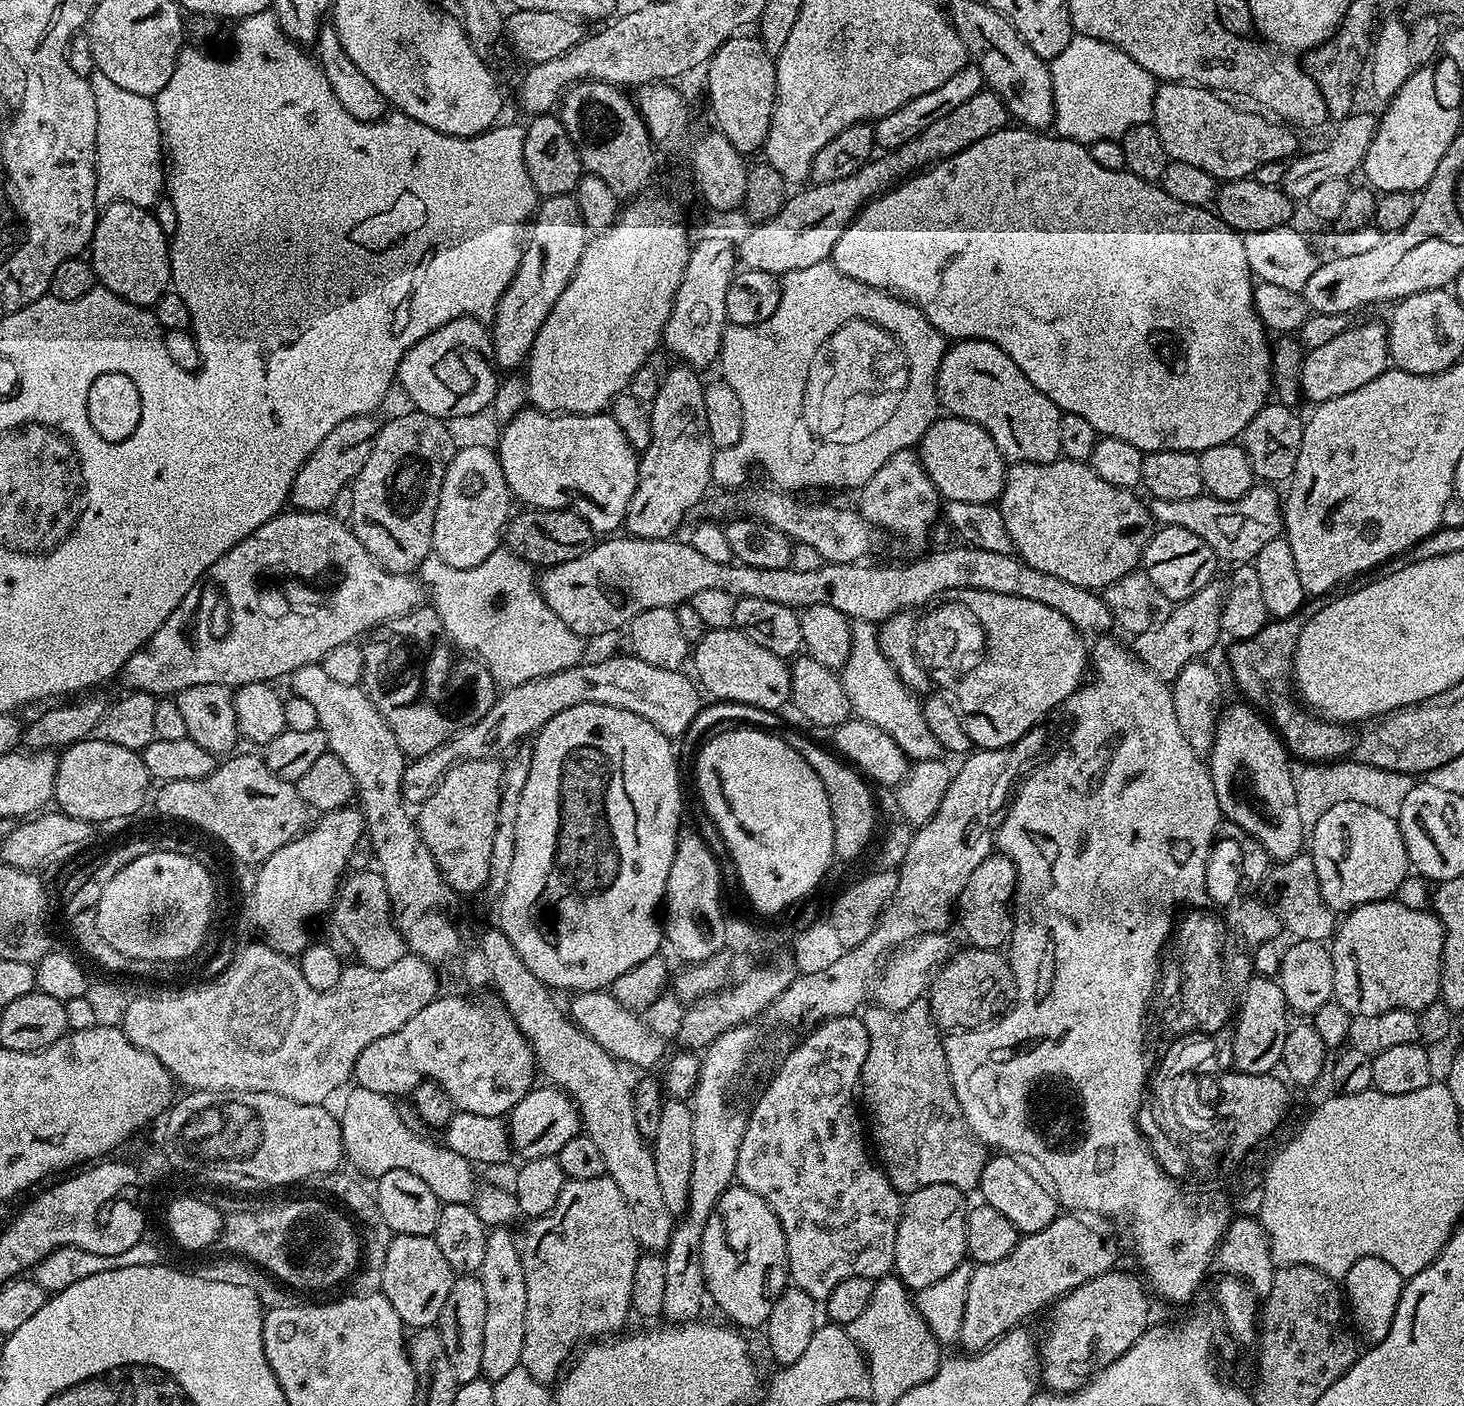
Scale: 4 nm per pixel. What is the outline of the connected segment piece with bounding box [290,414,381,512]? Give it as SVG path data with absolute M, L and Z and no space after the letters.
M372 414L346 418L346 422L338 422L338 426L334 426L334 430L330 430L330 434L322 438L318 450L314 450L310 458L306 458L306 462L294 478L290 493L290 504L293 509L301 512L328 512L331 509L338 490L351 485L362 466L366 466L368 454L364 449L371 445L376 439L376 433L380 431L381 421L375 420L376 418Z

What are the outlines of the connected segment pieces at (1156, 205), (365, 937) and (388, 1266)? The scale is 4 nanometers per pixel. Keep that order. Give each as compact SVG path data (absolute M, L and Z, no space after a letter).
M1005 126L999 128L994 134L986 134L986 138L978 138L978 142L966 146L966 150L962 150L945 160L937 160L931 166L900 180L895 186L888 188L887 191L883 191L875 199L870 199L864 204L860 212L853 217L851 224L848 224L842 230L842 236L832 247L830 259L835 268L842 270L842 274L846 274L846 278L854 278L866 286L883 288L885 292L897 296L899 300L908 300L914 304L918 310L922 310L922 314L926 314L926 318L946 338L951 338L953 341L985 340L994 346L998 346L1012 359L1014 366L1018 366L1018 370L1022 370L1022 374L1026 374L1026 378L1030 378L1030 382L1039 392L1046 394L1046 398L1050 398L1050 402L1054 402L1060 407L1061 413L1079 414L1082 418L1086 418L1086 422L1090 422L1090 426L1094 426L1094 430L1100 436L1122 438L1122 442L1130 442L1130 446L1138 446L1138 450L1145 454L1165 452L1166 450L1199 454L1206 451L1210 446L1233 443L1243 433L1244 427L1250 422L1250 418L1254 418L1254 414L1258 414L1258 410L1264 407L1269 399L1270 389L1273 387L1270 336L1254 310L1254 302L1252 301L1254 277L1250 270L1250 262L1246 262L1244 236L1235 232L1233 228L1229 228L1219 216L1213 214L1207 207L1183 204L1178 202L1178 198L1170 198L1170 194L1166 194L1164 189L1157 186L1153 181L1138 178L1127 170L1118 172L1102 170L1102 166L1098 166L1098 162L1094 162L1094 158L1090 158L1085 145L1073 140L1064 140L1055 134L1045 134L1043 131L1023 126Z
M360 870L349 875L339 889L334 905L334 923L342 928L343 934L350 938L356 951L355 959L371 968L385 968L390 962L398 962L406 954L406 945L400 931L392 923L392 913L388 906L386 882L379 871Z
M393 1235L381 1272L382 1295L390 1302L390 1306L394 1306L394 1310L398 1310L398 1318L409 1329L431 1328L439 1321L453 1279L452 1268L432 1236Z

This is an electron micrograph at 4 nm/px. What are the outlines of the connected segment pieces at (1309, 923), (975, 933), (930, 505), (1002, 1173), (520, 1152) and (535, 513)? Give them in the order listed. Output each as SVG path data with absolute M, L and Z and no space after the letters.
M1301 854L1283 862L1276 862L1268 869L1262 885L1268 891L1267 899L1283 924L1283 931L1296 940L1327 941L1338 927L1337 913L1322 898L1318 886L1318 874L1314 870L1311 855Z
M993 854L987 856L970 874L958 901L958 924L968 935L967 943L973 948L1000 950L1007 945L1012 935L1014 897L1016 894L1016 867L1011 856Z
M909 450L894 454L870 482L859 489L860 505L858 511L860 517L867 524L877 529L885 528L892 536L900 540L909 540L912 544L920 544L928 536L928 531L938 520L938 493L934 482L926 474L926 470L920 465L920 457L915 451Z
M993 1155L982 1170L978 1195L983 1203L994 1206L998 1214L1008 1219L1017 1233L1027 1234L1050 1226L1050 1222L1058 1215L1058 1201L1055 1195L1045 1185L1044 1189L1023 1166L1025 1167L1015 1155Z
M555 1086L548 1088L533 1087L532 1091L514 1106L507 1117L508 1132L512 1135L512 1146L517 1157L524 1160L534 1158L556 1157L570 1142L570 1138L581 1135L582 1125L580 1112L576 1108L576 1101L572 1100L565 1092Z
M566 508L550 510L520 510L508 521L504 530L503 543L518 558L533 566L551 566L561 564L570 558L578 558L586 554L597 543L597 533L584 521L577 512L570 512Z

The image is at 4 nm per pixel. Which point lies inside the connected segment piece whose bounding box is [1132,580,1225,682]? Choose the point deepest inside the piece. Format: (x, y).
(1195, 624)

